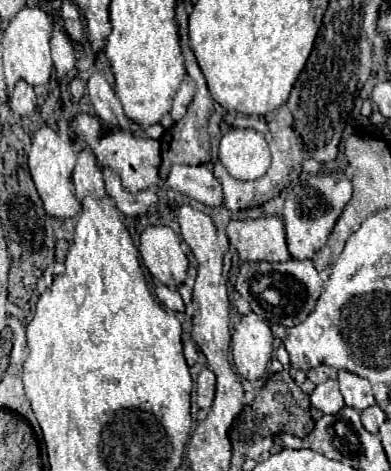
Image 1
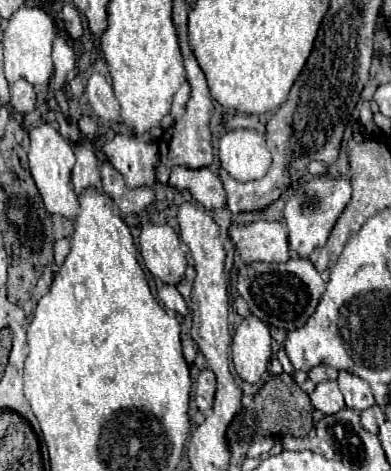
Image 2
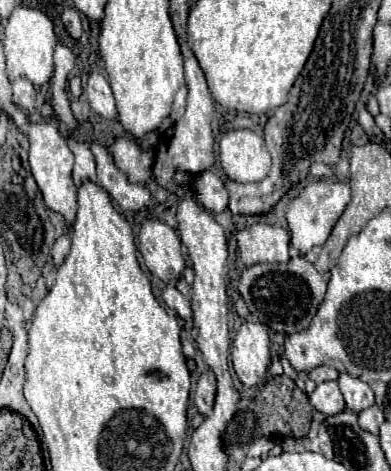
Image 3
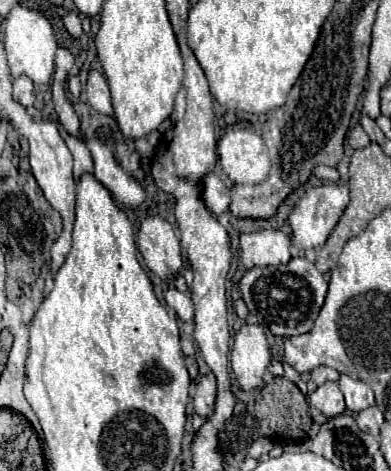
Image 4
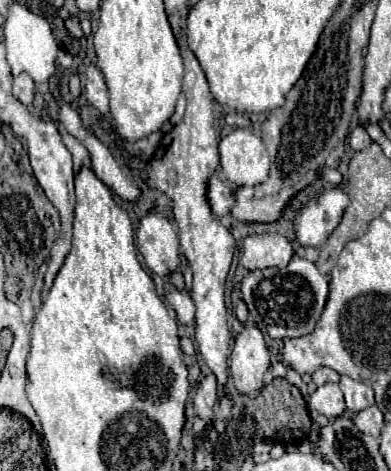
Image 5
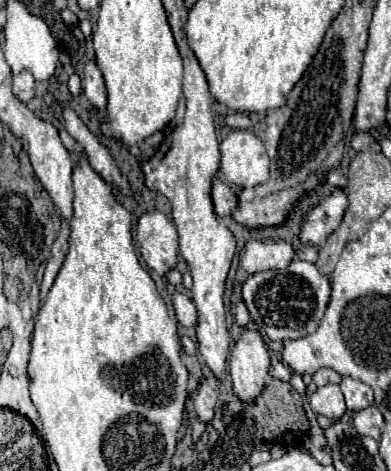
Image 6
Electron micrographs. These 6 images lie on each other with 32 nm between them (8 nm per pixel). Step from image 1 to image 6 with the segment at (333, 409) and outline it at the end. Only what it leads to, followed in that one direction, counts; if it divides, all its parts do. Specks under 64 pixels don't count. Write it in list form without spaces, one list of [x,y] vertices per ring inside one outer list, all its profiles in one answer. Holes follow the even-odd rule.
[[[326,384],[320,386],[312,396],[310,396],[310,406],[314,412],[324,414],[330,420],[338,420],[346,414],[346,404],[344,396],[340,392],[338,384]]]

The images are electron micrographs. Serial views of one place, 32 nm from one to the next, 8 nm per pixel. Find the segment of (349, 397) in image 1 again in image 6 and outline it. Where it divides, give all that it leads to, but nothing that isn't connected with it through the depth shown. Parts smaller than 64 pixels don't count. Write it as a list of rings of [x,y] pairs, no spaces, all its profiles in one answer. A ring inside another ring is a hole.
[[[344,376],[340,382],[340,388],[342,388],[342,394],[346,398],[346,406],[350,412],[360,412],[360,410],[374,404],[372,388],[360,380]]]

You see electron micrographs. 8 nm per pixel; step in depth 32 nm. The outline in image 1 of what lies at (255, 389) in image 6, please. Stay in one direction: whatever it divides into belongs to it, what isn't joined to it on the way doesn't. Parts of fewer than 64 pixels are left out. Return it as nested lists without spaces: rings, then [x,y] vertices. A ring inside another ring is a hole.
[[[250,312],[244,316],[232,336],[232,356],[236,372],[246,380],[258,380],[272,360],[272,330],[262,316]]]

